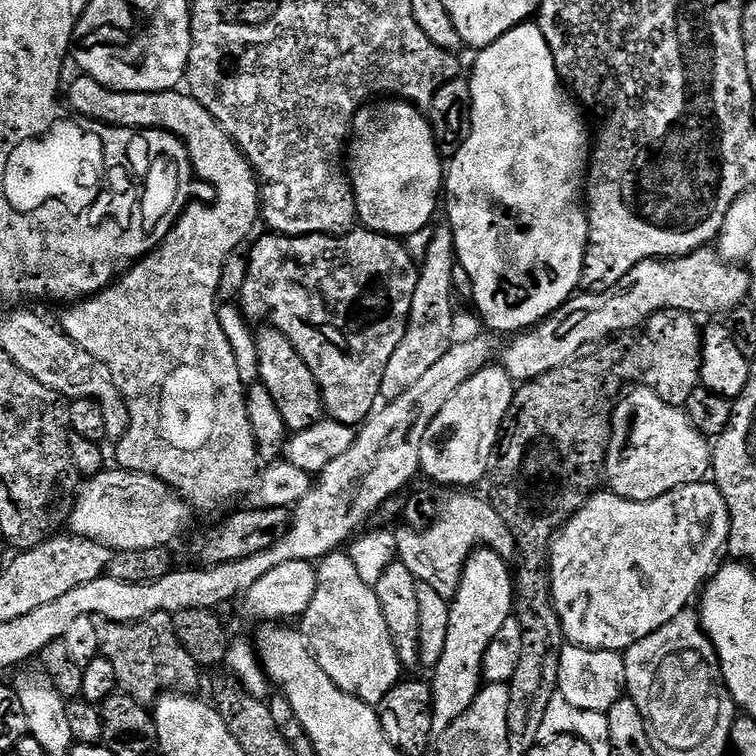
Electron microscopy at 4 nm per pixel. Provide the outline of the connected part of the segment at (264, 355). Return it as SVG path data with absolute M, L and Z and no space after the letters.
M264 326L256 336L256 368L260 371L259 383L270 390L278 411L282 413L282 422L286 422L289 433L301 432L325 419L324 399L320 393L320 383L314 378L310 366L294 350L290 338L282 334L282 330Z

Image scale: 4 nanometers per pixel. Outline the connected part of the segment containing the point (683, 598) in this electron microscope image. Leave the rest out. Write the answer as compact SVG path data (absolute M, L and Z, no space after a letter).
M701 482L698 484L687 484L662 498L654 498L650 502L634 502L624 500L620 496L615 496L613 492L607 490L597 491L596 495L584 503L578 511L569 518L552 538L552 543L548 546L548 578L551 584L552 602L554 610L557 611L561 620L564 639L573 648L593 648L594 650L606 650L607 652L623 653L630 646L634 646L642 638L654 634L670 618L674 618L679 612L685 611L688 604L697 599L698 593L705 587L706 581L713 575L718 561L721 559L720 551L725 551L728 535L730 534L730 510L726 506L726 498L722 496L715 483Z

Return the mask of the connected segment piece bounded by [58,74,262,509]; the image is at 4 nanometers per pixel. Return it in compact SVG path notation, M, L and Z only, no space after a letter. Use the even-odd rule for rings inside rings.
M89 76L77 77L66 88L66 100L72 111L118 128L143 130L159 126L172 132L188 147L193 173L212 184L216 191L216 204L193 203L183 209L168 237L153 252L137 260L96 295L69 303L58 319L64 335L107 366L108 375L124 395L130 422L126 434L115 445L116 460L120 463L117 465L125 472L144 472L165 480L193 509L216 508L235 496L243 497L258 475L254 430L250 430L246 414L246 383L240 377L240 364L228 341L228 332L220 325L216 304L226 258L245 243L243 240L251 234L256 220L258 224L261 219L262 184L236 141L192 95L180 90L119 92Z

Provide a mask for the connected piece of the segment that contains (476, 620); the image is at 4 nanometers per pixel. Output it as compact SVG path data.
M480 546L473 552L462 570L462 578L459 586L456 587L456 595L450 600L450 631L446 633L446 650L442 650L442 658L430 677L432 712L436 715L436 721L432 727L433 733L445 732L452 725L452 721L466 714L466 710L481 690L486 650L490 642L494 642L500 627L506 623L506 618L514 615L514 572L512 568L508 569L508 564L509 561L499 556L494 549Z

